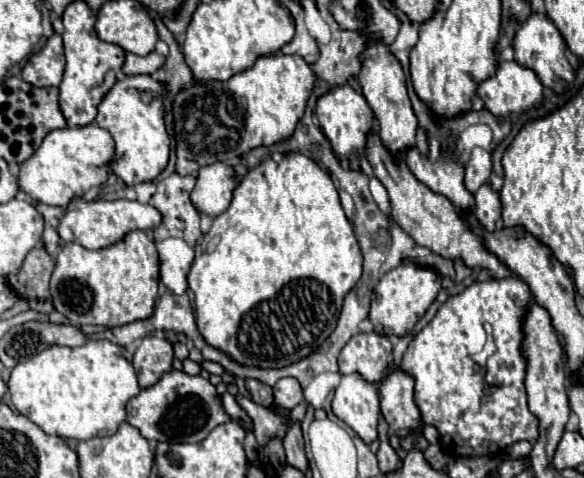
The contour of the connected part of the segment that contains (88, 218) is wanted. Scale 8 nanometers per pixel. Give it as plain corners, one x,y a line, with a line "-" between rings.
73,199
67,207
67,213
63,215
59,223
59,235
65,243
79,243
85,249
105,249
115,243
119,243
127,233
137,229
155,229
161,223
159,211
151,205
143,205
139,201
85,201
85,199

